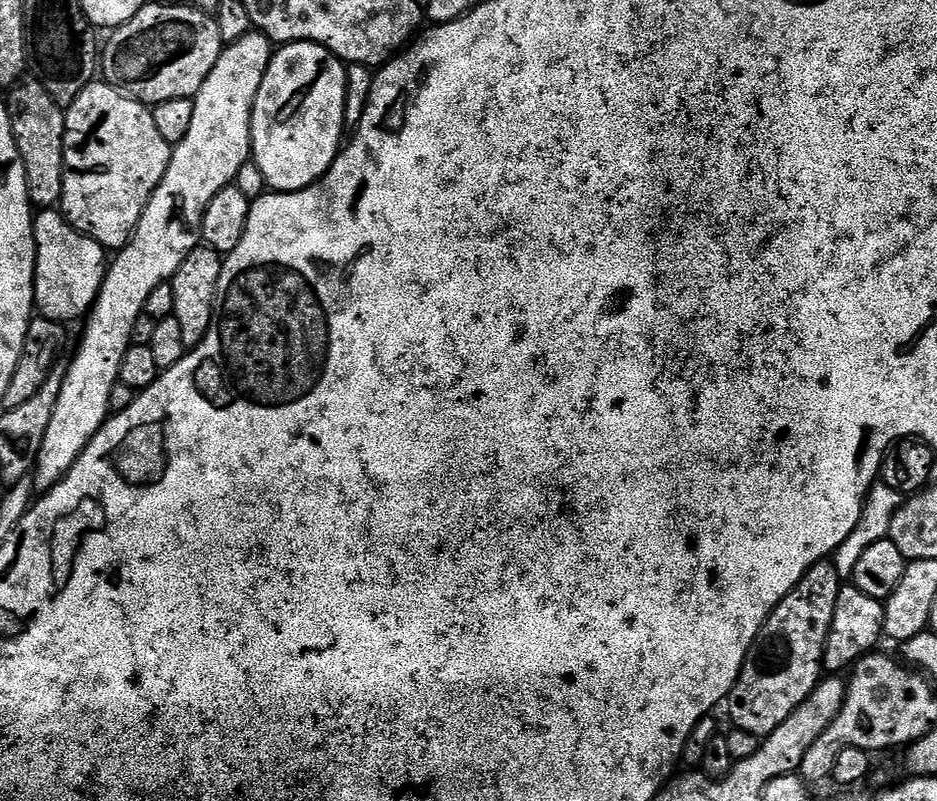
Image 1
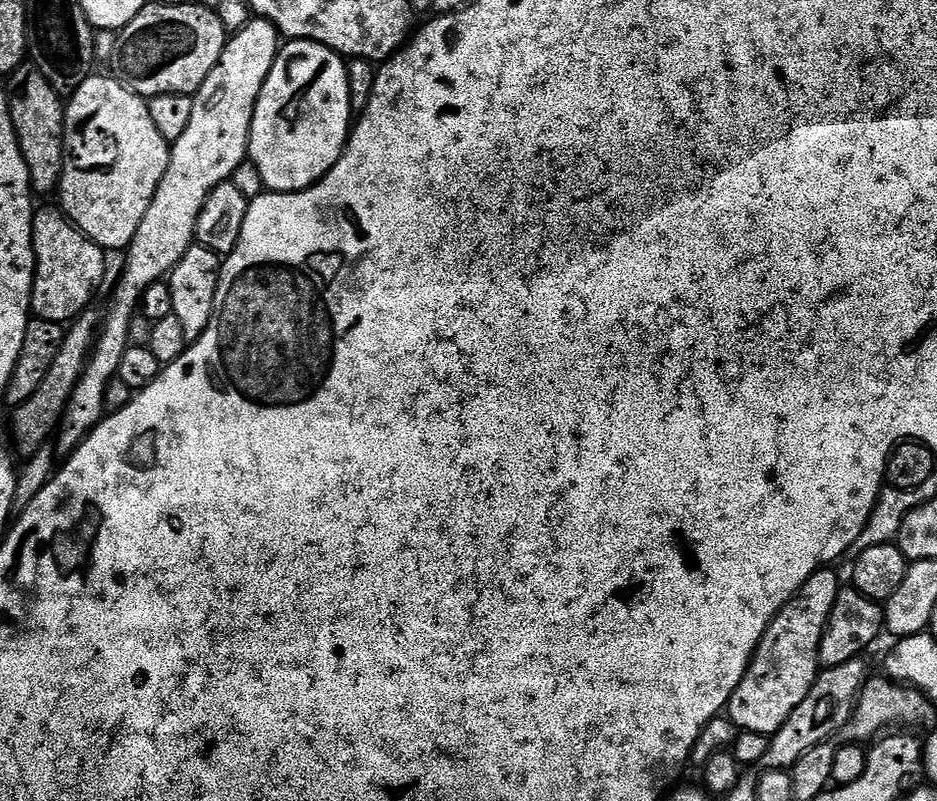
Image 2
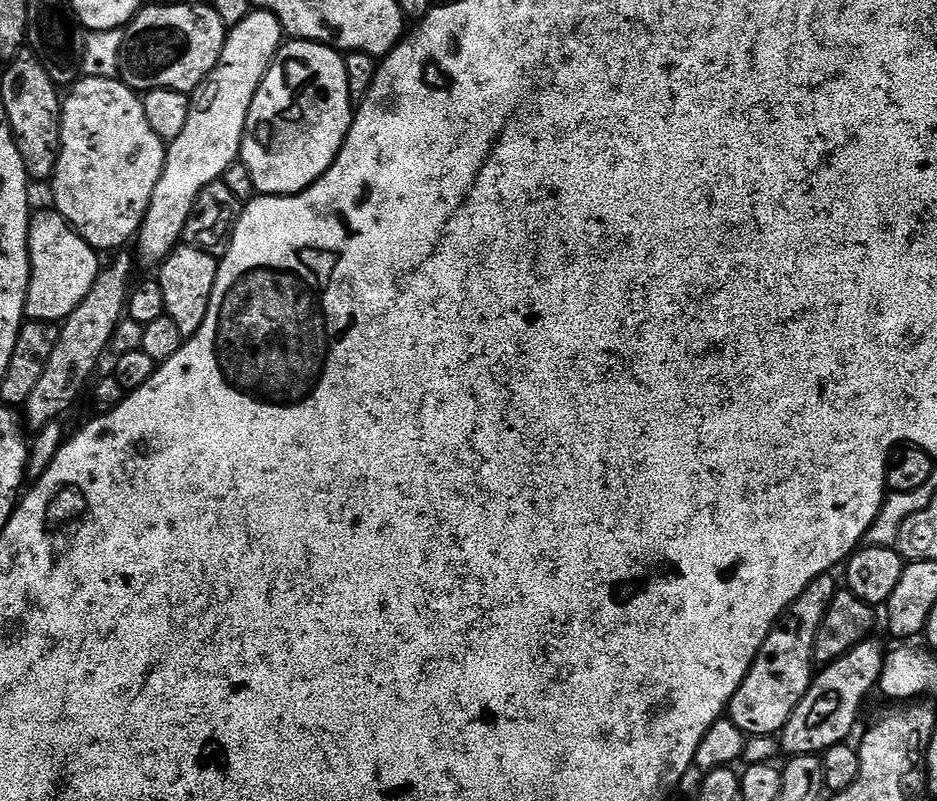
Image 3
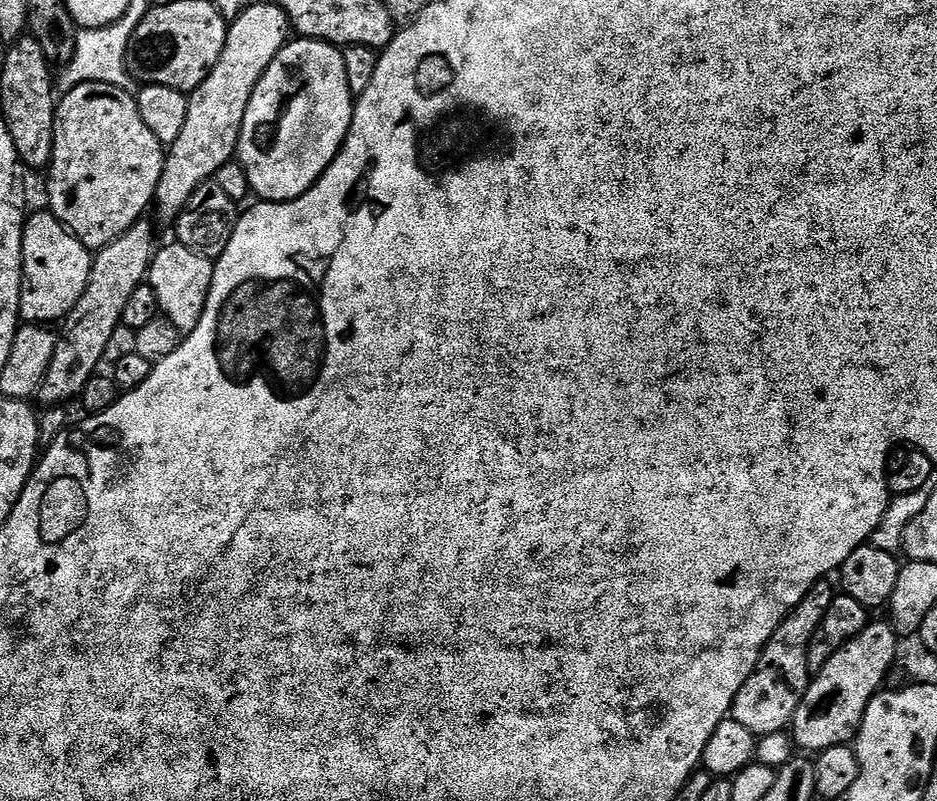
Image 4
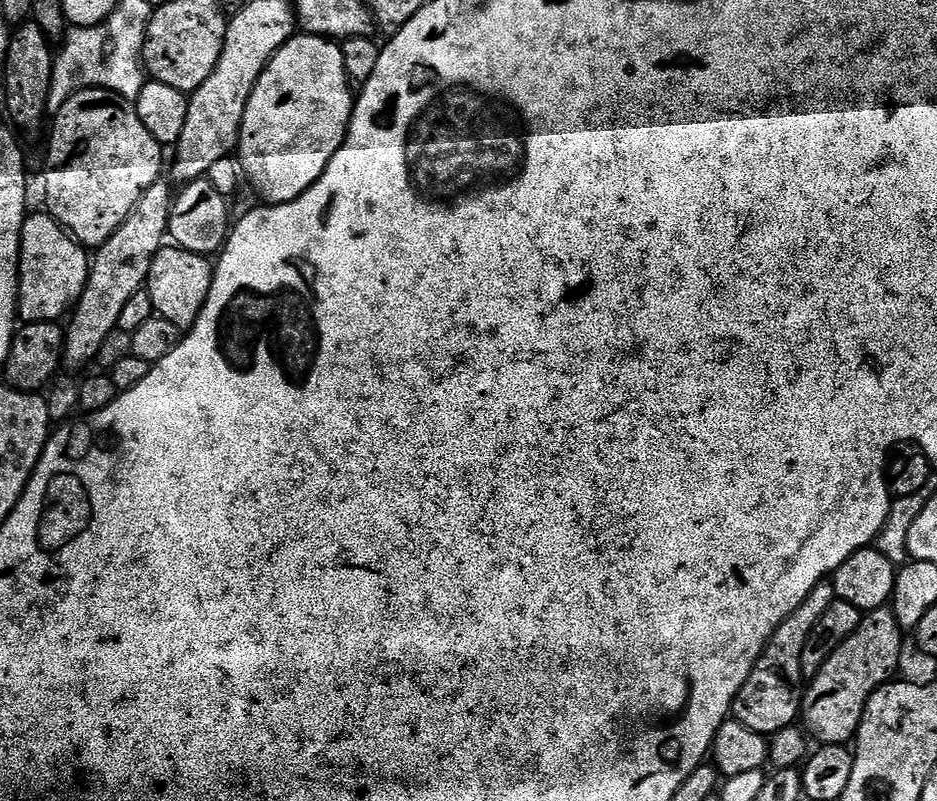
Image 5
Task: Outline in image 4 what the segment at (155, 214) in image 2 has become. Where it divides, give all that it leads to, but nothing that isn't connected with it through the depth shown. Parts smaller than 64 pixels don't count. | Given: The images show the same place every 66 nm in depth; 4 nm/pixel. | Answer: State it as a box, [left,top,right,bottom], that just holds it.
[154,2,289,221]

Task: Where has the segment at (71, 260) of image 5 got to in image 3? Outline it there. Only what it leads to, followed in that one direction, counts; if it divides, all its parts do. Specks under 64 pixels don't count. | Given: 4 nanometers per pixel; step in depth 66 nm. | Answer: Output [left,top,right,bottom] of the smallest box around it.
[24,207,102,322]

